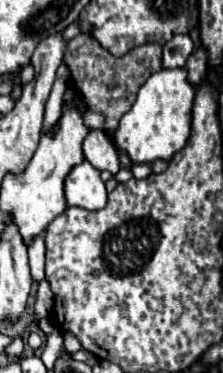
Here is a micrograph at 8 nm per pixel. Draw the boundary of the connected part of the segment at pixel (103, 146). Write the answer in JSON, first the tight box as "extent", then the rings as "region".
{"extent":[83,129,121,175],"region":[[[101,129],[89,131],[89,135],[87,135],[85,143],[83,143],[83,155],[99,171],[107,169],[107,171],[111,171],[115,175],[121,169],[115,147],[113,147],[111,139]]]}

